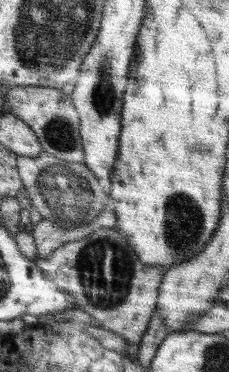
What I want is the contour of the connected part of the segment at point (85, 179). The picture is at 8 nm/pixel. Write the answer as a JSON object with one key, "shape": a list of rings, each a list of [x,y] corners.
{"shape":[[[42,150],[35,158],[18,156],[16,164],[36,218],[75,228],[93,221],[103,207],[109,205],[110,195],[103,191],[98,178],[83,163],[69,163]]]}

